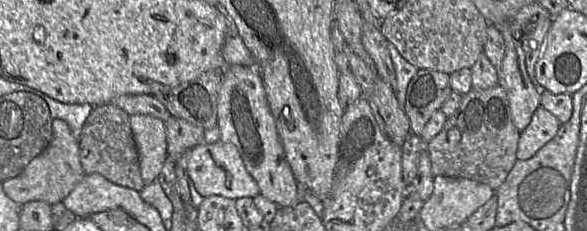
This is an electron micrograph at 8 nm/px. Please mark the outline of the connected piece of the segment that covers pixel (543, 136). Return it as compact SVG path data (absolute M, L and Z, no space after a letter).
M539 106L528 126L520 132L517 147L517 160L531 158L557 133L561 123L555 115Z

